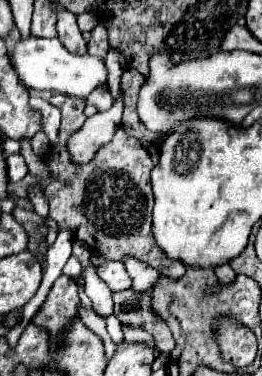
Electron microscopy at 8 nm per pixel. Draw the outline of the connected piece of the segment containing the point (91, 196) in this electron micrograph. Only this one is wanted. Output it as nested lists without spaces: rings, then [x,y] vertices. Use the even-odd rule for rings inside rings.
[[[56,94],[50,104],[62,110],[60,144],[52,146],[46,162],[52,178],[42,184],[42,194],[50,204],[50,220],[56,220],[60,228],[72,230],[76,240],[82,240],[88,248],[98,250],[106,260],[122,260],[124,254],[132,254],[160,274],[180,278],[186,266],[178,260],[168,258],[156,244],[152,234],[152,190],[150,190],[150,170],[158,162],[158,148],[154,144],[140,144],[138,138],[128,136],[120,126],[114,138],[104,144],[92,162],[86,166],[76,166],[70,160],[66,142],[84,124],[84,100]]]

